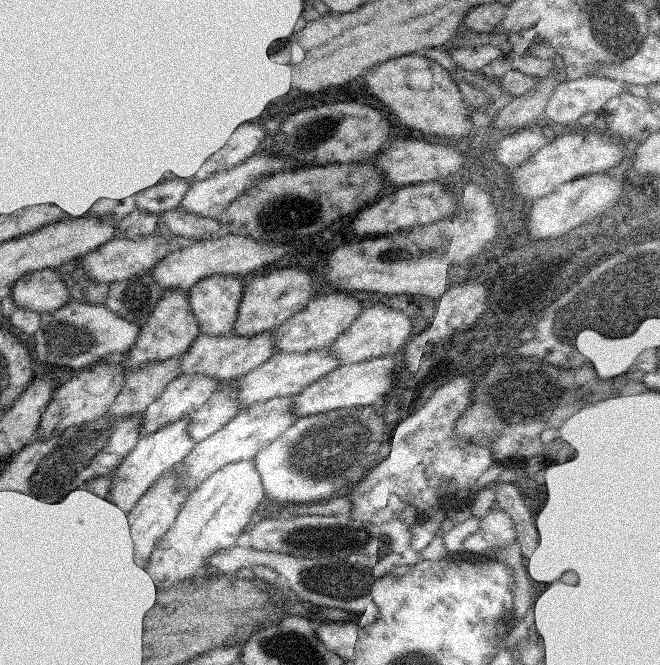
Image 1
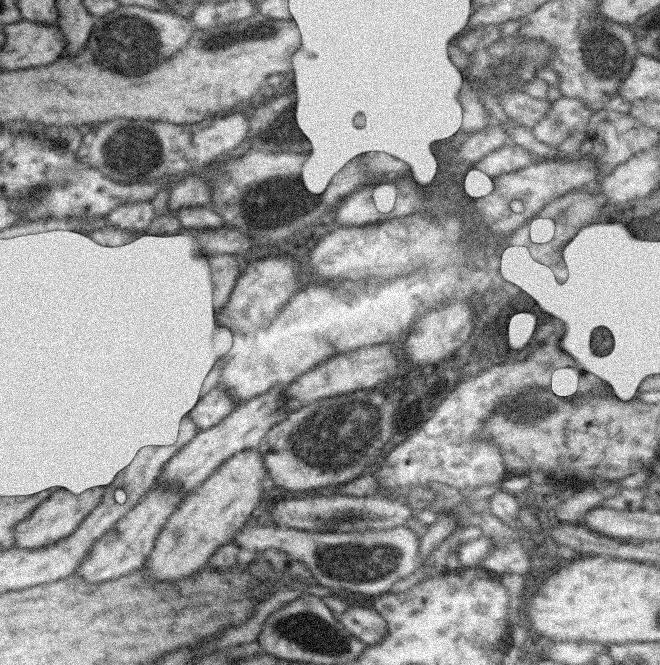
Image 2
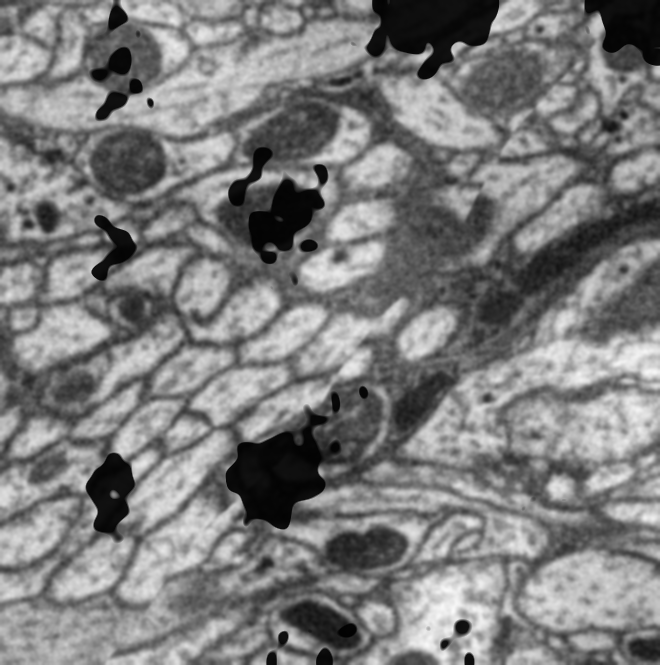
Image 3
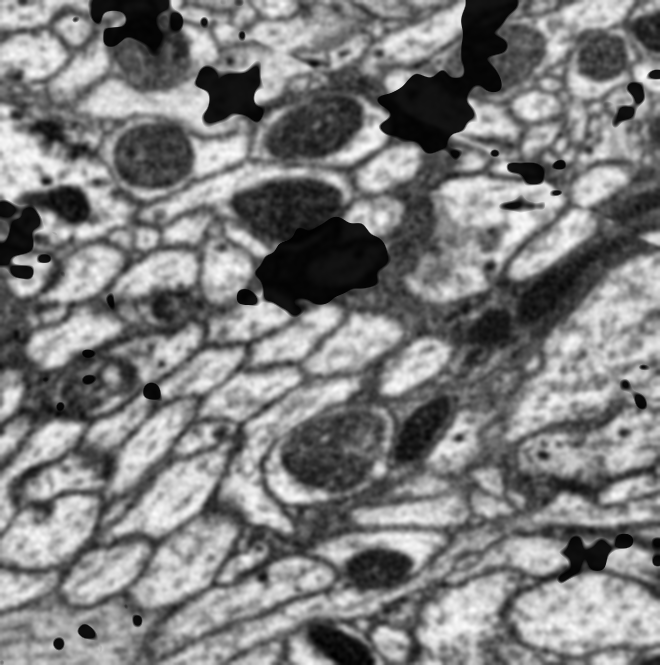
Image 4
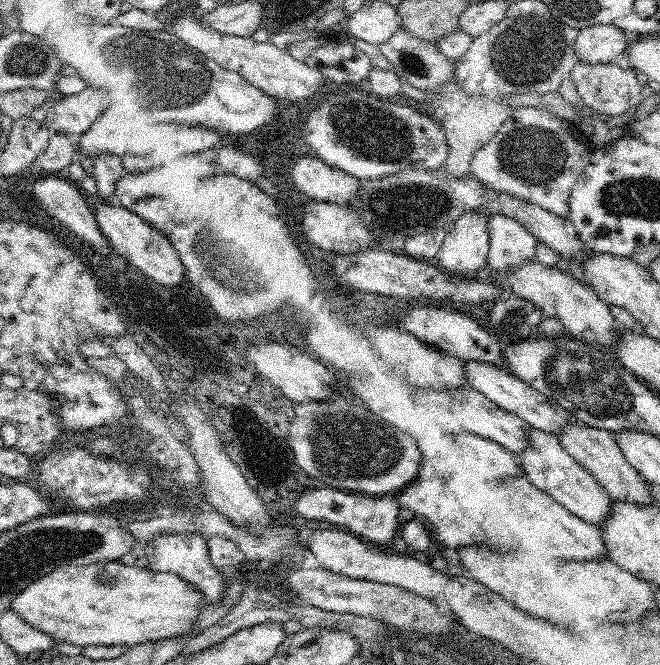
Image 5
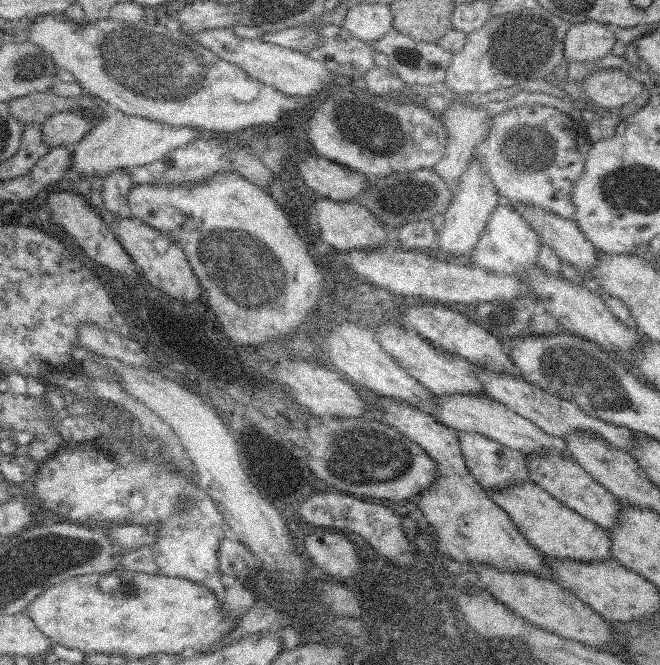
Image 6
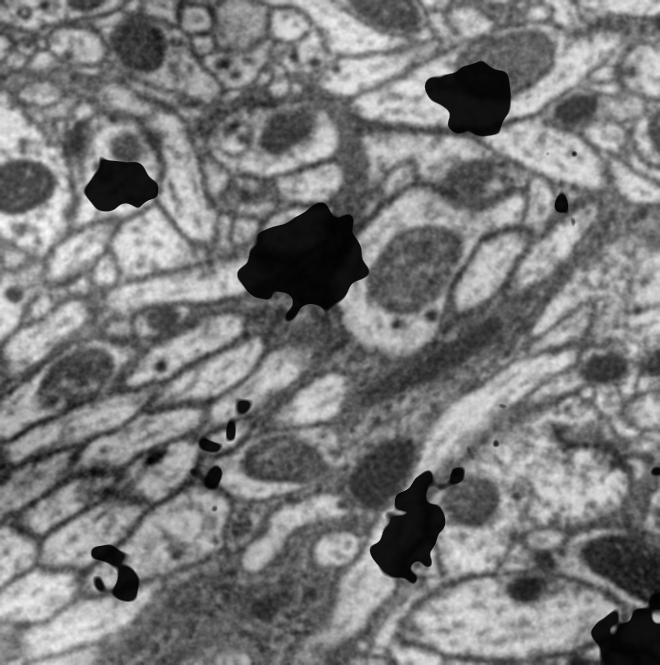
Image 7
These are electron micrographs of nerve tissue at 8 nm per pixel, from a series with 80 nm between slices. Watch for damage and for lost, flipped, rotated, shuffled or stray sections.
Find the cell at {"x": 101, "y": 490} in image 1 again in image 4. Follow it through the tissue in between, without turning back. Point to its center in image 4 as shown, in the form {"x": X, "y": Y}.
{"x": 50, "y": 535}

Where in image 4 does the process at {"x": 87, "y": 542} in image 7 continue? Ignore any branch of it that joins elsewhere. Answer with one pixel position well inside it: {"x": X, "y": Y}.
{"x": 183, "y": 491}

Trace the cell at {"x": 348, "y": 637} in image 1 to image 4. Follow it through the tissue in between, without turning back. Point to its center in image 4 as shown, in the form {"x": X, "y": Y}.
{"x": 395, "y": 645}

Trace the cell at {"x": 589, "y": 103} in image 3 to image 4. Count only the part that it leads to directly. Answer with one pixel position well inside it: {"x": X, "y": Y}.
{"x": 538, "y": 137}

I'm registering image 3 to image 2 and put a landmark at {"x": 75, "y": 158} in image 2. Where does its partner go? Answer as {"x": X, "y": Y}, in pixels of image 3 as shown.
{"x": 72, "y": 170}

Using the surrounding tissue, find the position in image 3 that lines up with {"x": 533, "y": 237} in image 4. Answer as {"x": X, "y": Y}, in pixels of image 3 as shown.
{"x": 527, "y": 217}

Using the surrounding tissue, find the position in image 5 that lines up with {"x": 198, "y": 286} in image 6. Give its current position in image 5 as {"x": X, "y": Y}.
{"x": 192, "y": 279}

